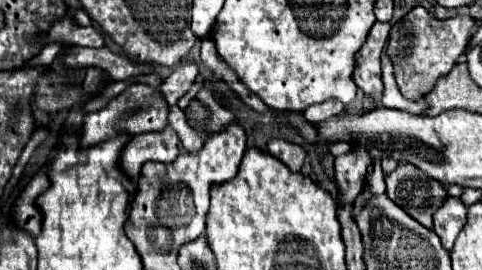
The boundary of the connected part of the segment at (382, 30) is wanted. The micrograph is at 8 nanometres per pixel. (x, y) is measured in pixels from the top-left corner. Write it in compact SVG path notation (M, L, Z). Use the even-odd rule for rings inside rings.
M375 22L369 32L369 38L355 54L353 80L365 94L369 94L377 102L381 100L381 94L383 94L379 56L381 56L381 50L383 50L387 38L389 38L389 30L391 30L391 24Z

